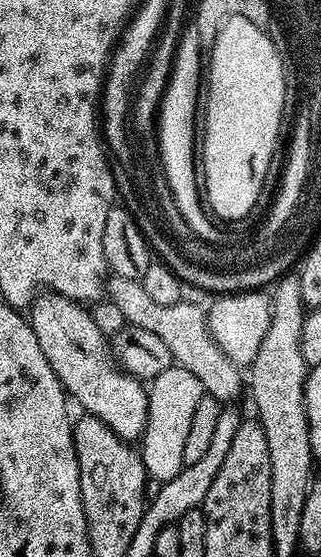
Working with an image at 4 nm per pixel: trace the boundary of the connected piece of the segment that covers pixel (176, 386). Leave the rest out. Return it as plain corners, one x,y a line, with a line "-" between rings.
173,363
162,375
158,375
147,386
148,418
144,435
138,442
138,452
144,461
149,478
153,482
163,483
174,479
184,470
183,451
186,448
186,438
190,431
190,422
194,410
198,408
198,399
206,394
198,375
190,375
190,371
181,365

